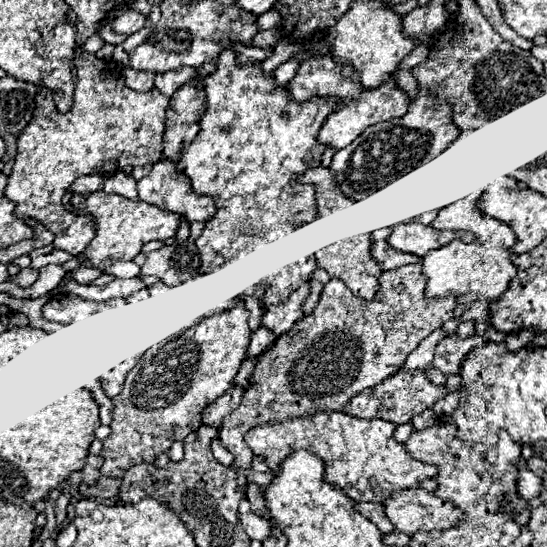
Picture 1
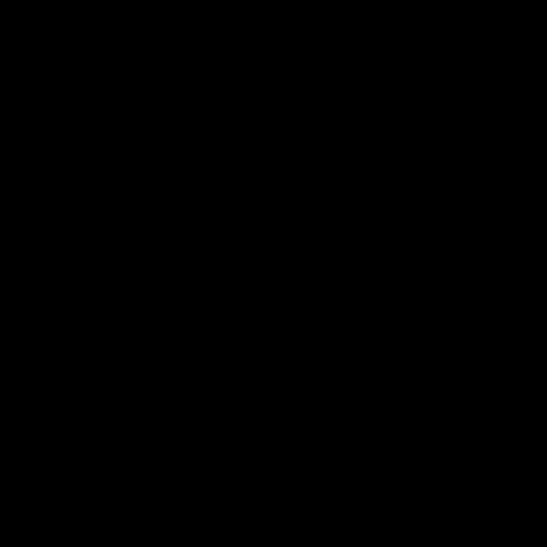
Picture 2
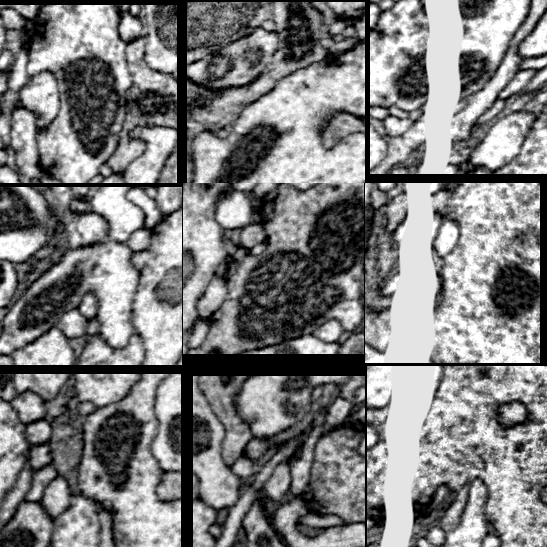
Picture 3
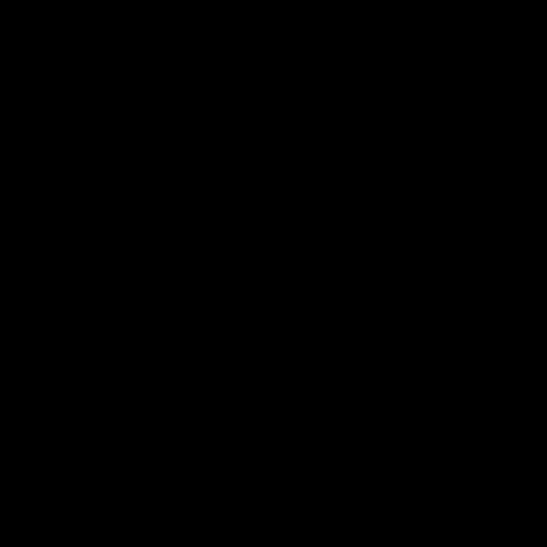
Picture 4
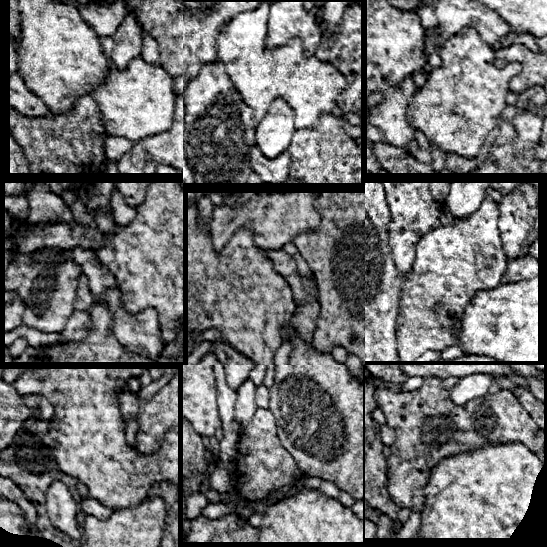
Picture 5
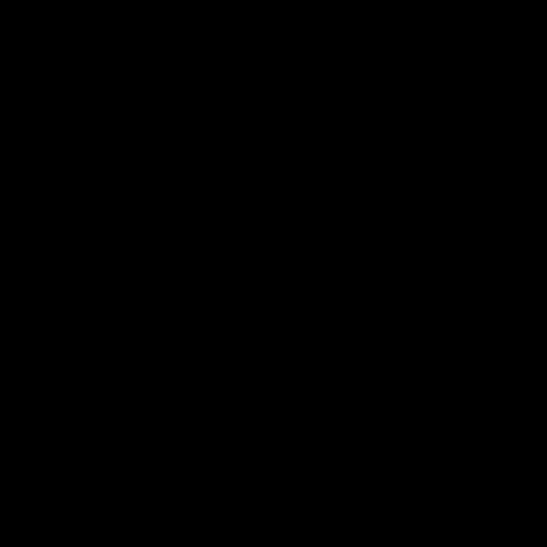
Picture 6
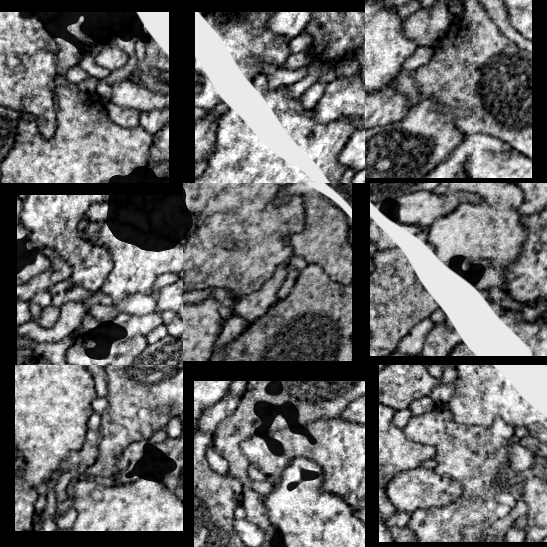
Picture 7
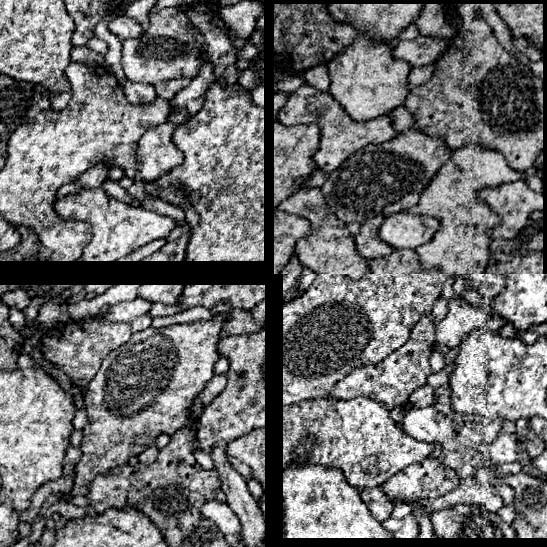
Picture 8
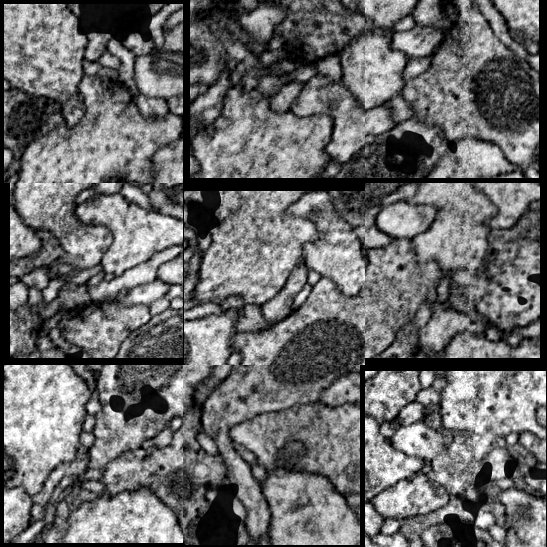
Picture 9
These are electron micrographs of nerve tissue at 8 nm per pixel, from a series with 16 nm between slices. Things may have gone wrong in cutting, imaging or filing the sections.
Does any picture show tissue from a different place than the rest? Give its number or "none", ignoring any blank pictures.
3

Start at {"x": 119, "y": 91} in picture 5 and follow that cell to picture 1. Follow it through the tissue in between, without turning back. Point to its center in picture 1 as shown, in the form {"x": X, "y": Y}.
{"x": 372, "y": 37}

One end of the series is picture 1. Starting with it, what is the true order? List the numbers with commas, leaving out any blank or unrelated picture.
1, 7, 9, 8, 5

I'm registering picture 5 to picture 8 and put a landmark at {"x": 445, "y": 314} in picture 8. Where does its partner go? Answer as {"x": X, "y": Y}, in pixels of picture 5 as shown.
{"x": 381, "y": 130}

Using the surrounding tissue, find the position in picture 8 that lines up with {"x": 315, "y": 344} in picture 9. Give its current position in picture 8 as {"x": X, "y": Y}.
{"x": 322, "y": 326}

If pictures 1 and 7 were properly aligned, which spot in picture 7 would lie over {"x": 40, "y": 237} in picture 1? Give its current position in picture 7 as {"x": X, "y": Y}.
{"x": 59, "y": 269}

